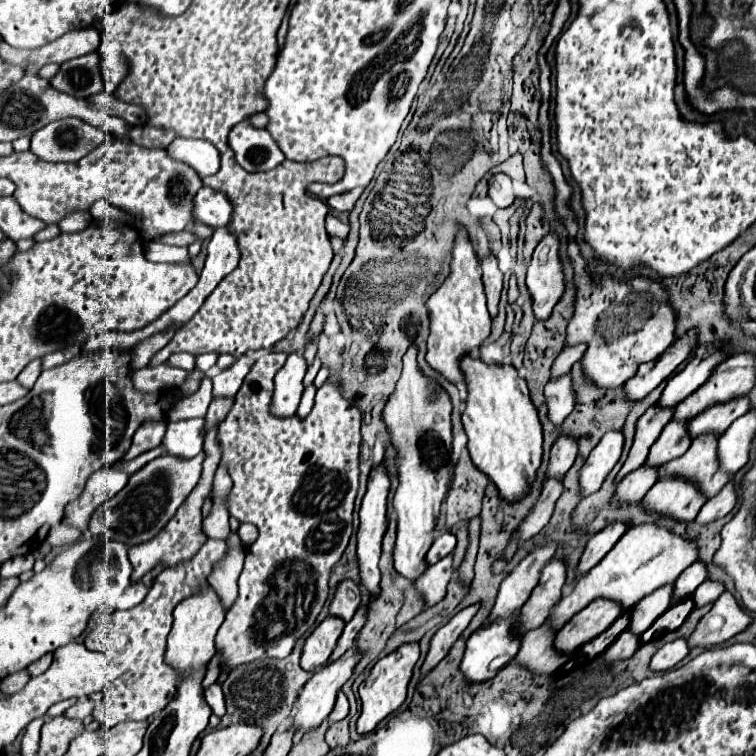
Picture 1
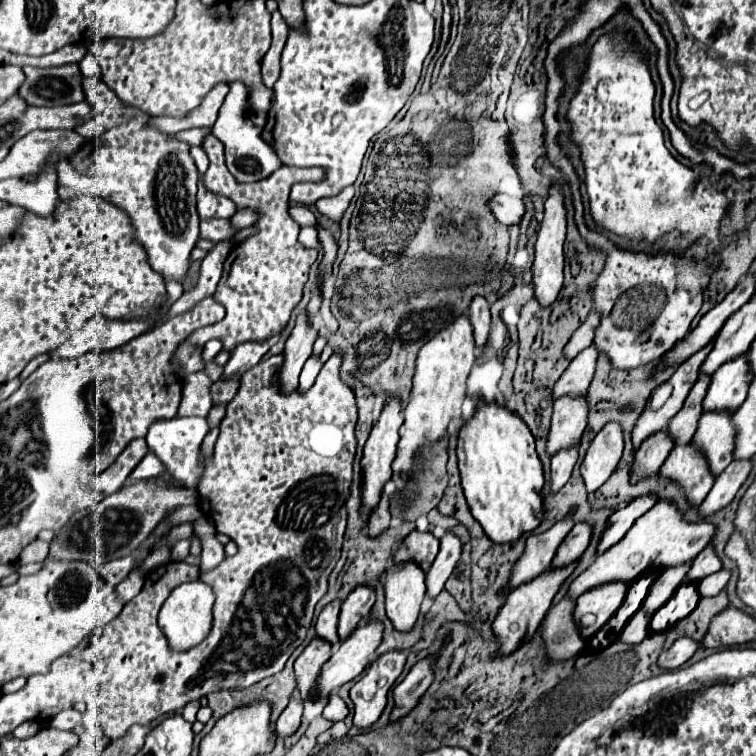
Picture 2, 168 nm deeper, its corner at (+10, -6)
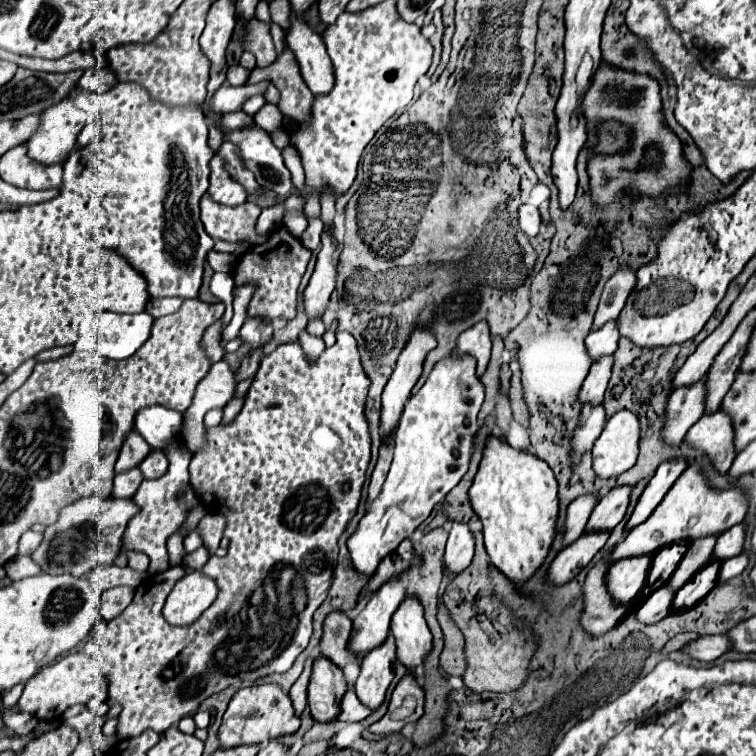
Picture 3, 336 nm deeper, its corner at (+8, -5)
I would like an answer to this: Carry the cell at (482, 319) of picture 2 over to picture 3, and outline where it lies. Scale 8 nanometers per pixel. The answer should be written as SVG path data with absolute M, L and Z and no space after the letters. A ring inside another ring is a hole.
M478 322L476 326L472 326L460 334L458 344L456 344L456 354L474 356L476 358L476 376L480 378L490 360L490 346L492 346L492 338L488 334L488 324Z

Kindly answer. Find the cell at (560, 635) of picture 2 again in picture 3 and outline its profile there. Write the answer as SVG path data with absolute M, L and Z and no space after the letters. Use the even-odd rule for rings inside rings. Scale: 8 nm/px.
M610 548L596 566L588 572L584 582L584 614L582 614L582 626L590 634L604 634L610 628L614 628L618 622L624 620L632 612L632 604L616 604L612 602L612 596L608 594L608 588L604 584L606 572L610 568L610 554L614 548Z

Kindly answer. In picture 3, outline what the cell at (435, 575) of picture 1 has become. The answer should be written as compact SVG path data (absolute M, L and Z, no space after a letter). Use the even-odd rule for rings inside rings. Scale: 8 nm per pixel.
M452 522L444 554L446 568L456 576L470 566L472 556L474 556L474 534L470 526L464 522Z

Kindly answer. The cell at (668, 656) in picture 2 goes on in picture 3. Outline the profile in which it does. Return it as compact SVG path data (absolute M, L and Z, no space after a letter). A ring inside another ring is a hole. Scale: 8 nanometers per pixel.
M724 634L718 636L704 636L698 638L696 642L690 642L686 646L686 652L702 662L714 662L716 658L720 658L722 654L726 654L728 650L732 650L732 640Z

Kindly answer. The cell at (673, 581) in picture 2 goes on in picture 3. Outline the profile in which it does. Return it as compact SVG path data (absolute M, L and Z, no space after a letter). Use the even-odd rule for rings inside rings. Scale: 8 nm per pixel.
M718 534L712 536L712 538L702 538L700 542L694 542L694 544L688 546L688 552L684 554L684 558L678 564L678 568L674 570L674 574L668 580L668 584L674 590L682 588L700 568L704 568L710 562L712 550L716 546L716 538L718 538Z

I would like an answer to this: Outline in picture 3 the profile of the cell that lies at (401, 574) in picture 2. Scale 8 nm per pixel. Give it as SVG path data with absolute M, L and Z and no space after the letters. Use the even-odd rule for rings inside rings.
M406 598L394 612L390 630L396 638L396 660L406 666L408 674L420 678L420 668L432 650L432 634L422 616L422 606L416 598Z

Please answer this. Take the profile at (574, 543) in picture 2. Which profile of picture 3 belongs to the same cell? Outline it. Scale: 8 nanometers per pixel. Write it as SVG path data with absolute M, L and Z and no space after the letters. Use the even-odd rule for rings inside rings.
M620 486L608 490L600 502L596 504L586 530L612 530L626 514L626 508L630 504L632 486Z

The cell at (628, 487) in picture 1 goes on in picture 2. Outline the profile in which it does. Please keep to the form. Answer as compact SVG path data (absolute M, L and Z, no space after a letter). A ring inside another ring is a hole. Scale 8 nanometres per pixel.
M662 429L660 433L648 437L640 449L634 455L634 465L632 465L632 473L630 473L630 481L642 481L650 475L654 475L662 463L666 461L666 455L672 451L672 441L666 439L666 429Z

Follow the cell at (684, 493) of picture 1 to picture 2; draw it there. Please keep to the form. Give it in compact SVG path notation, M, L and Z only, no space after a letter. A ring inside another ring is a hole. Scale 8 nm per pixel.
M692 445L674 447L660 467L658 477L676 483L692 507L698 507L714 485L714 477L708 471L706 459Z

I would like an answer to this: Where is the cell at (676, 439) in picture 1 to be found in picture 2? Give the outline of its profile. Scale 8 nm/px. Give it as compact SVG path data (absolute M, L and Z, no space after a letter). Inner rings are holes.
M700 377L696 381L696 385L690 389L690 395L686 397L686 403L682 407L682 411L678 411L678 415L674 415L666 427L668 435L672 437L674 445L682 445L682 443L690 443L692 435L698 427L698 419L702 415L702 399L706 395L710 377Z

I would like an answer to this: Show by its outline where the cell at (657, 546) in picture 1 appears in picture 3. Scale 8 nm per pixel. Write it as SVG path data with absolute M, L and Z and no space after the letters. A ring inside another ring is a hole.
M690 464L680 478L674 482L674 486L668 490L664 500L658 504L658 508L650 514L646 522L640 526L634 526L626 540L622 540L616 550L612 552L612 562L620 558L630 558L630 556L642 556L642 554L652 554L664 546L670 546L678 540L698 540L710 534L720 534L720 530L728 530L734 524L742 522L748 512L748 494L740 488L730 488L730 490L714 490L708 484L708 478L700 470L700 466Z

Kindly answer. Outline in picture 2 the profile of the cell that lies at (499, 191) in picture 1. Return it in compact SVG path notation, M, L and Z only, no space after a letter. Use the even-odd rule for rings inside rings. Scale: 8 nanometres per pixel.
M498 193L494 195L490 201L490 211L494 213L494 217L502 223L502 225L512 225L512 223L520 223L522 215L524 215L524 203L518 197L512 195L504 195Z

